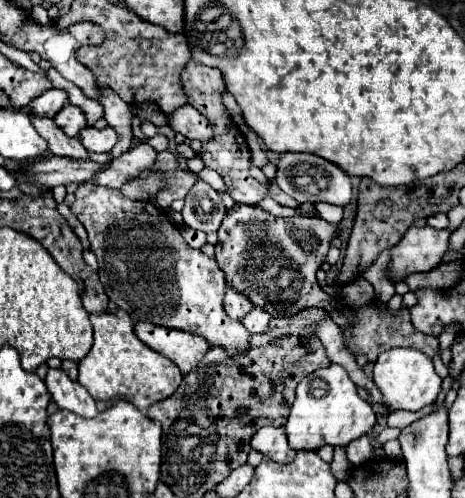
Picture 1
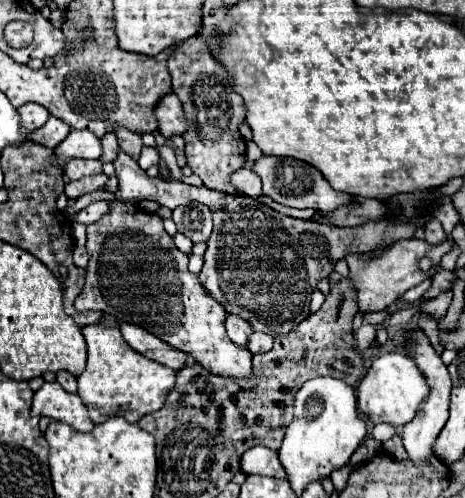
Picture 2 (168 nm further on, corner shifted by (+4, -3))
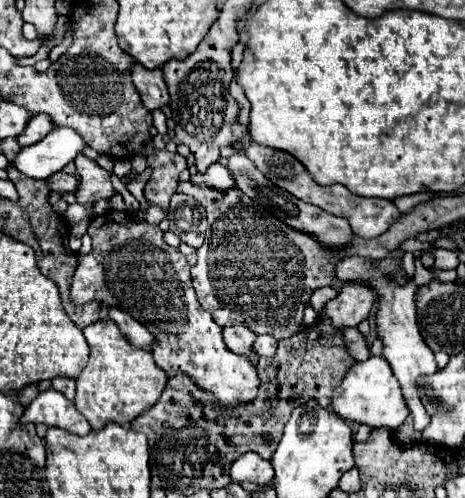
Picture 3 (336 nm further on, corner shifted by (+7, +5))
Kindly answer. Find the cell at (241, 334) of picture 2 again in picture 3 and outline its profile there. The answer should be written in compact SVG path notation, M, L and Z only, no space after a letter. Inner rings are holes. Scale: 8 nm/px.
M229 326L223 330L223 340L225 340L225 346L239 354L239 356L245 356L249 358L249 354L253 352L253 342L255 342L255 334L245 328L245 326Z

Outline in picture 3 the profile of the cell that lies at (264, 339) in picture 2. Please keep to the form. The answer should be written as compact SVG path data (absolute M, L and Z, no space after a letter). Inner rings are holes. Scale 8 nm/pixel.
M257 336L253 350L255 350L259 356L271 358L271 356L277 352L277 340L273 340L273 336Z

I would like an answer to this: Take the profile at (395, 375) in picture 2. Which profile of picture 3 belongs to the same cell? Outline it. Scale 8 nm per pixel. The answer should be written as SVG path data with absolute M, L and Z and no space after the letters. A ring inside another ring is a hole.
M383 356L381 358L369 358L365 362L353 364L353 368L349 368L347 374L343 376L341 384L333 390L331 408L343 420L359 422L359 424L365 424L373 430L377 430L377 428L395 430L409 416L409 408L407 408L405 398L401 394L401 386L399 386L397 378L393 376L391 368L389 368L389 364L385 362Z

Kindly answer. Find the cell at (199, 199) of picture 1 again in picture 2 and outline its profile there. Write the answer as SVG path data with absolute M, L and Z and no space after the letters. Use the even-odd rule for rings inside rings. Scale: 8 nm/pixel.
M190 202L190 204L174 208L172 220L176 222L178 232L188 236L194 244L210 238L212 212L208 210L208 206L204 206L200 202Z

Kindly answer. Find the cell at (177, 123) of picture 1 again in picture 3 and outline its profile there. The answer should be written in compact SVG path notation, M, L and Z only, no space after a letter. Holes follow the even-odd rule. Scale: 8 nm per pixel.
M135 62L131 66L131 78L145 108L155 110L169 102L169 94L167 94L167 86L165 86L161 70L147 70L143 68L143 64Z

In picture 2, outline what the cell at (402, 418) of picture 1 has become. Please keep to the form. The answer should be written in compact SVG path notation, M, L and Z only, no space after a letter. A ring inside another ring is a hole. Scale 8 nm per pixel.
M376 424L374 430L372 430L372 436L374 436L376 440L380 440L380 442L392 438L394 434L398 434L398 428L396 428L396 426L390 426L390 424Z

